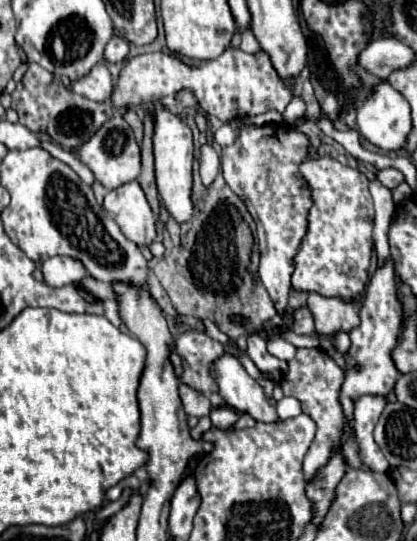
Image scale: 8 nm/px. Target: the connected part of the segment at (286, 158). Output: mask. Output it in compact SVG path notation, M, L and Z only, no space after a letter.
M244 125L232 147L222 149L222 171L230 189L244 199L258 227L260 267L258 275L268 289L274 307L284 317L290 293L290 275L294 271L294 255L306 235L306 215L312 207L308 189L298 177L298 165L306 161L308 139L294 129L272 129Z

